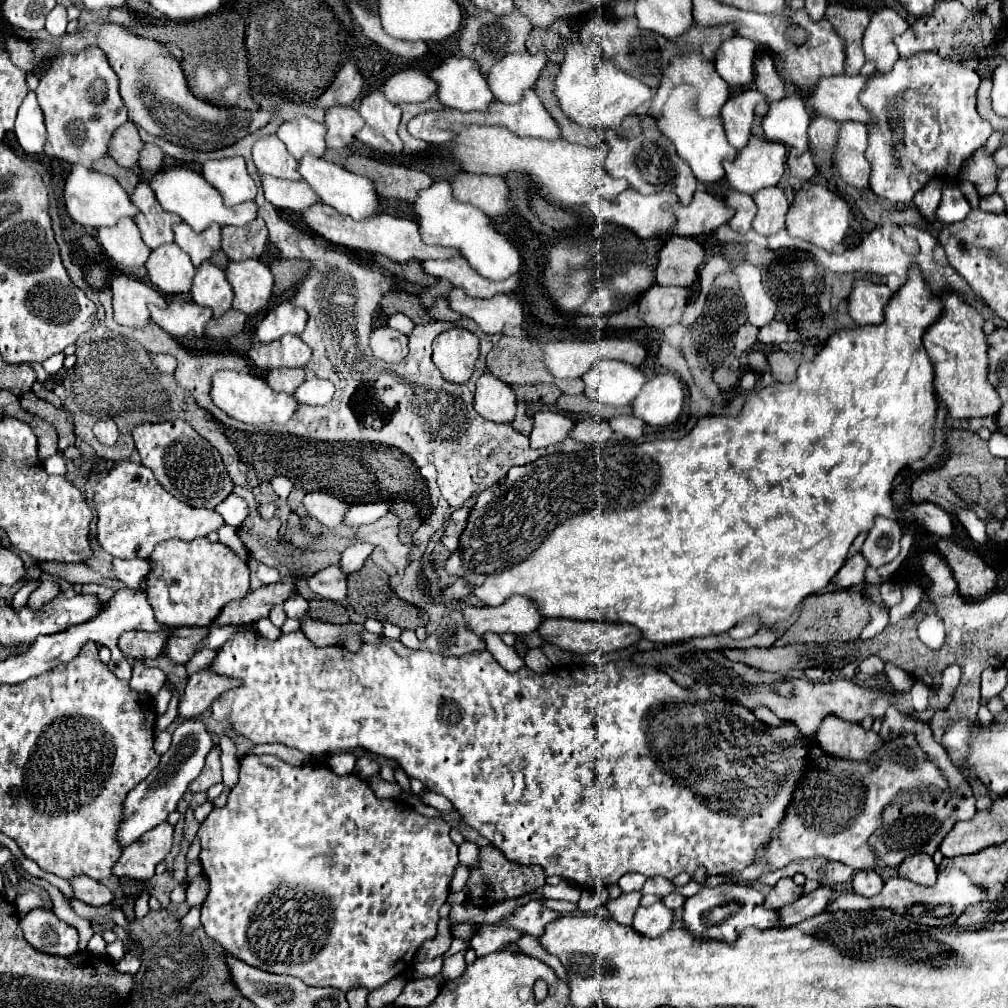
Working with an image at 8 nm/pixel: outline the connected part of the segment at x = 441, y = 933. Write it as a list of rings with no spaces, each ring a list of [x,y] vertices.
[[[440,919],[438,921],[438,935],[436,939],[424,943],[420,947],[420,951],[416,953],[418,961],[426,961],[426,959],[434,959],[438,955],[442,955],[446,949],[450,947],[450,919]]]

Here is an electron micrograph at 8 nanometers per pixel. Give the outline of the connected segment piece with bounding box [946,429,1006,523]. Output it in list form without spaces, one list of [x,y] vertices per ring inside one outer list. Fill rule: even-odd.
[[[956,429],[956,431],[948,431],[948,445],[946,445],[952,455],[948,457],[946,461],[946,471],[948,471],[948,477],[958,477],[958,475],[972,475],[978,479],[980,483],[980,497],[976,499],[974,505],[970,505],[978,517],[988,523],[988,517],[986,515],[994,515],[998,519],[1004,519],[1006,517],[1006,499],[1002,495],[1004,487],[1002,487],[1002,481],[1006,481],[1006,461],[1000,459],[1000,457],[994,457],[990,455],[988,451],[988,441],[980,439],[976,433],[972,431],[964,431],[964,429]]]

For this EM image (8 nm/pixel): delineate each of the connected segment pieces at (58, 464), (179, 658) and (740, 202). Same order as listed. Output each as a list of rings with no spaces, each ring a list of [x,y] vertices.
[[[58,453],[48,457],[44,461],[44,469],[50,473],[50,475],[66,475],[66,459],[60,457]]]
[[[178,627],[170,633],[164,655],[176,663],[188,663],[198,645],[208,637],[208,627]]]
[[[730,191],[726,197],[726,205],[734,209],[734,217],[730,219],[730,227],[738,233],[746,233],[752,227],[752,219],[756,215],[754,199],[742,191]]]

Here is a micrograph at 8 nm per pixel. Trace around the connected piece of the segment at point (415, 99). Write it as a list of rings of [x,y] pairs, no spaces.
[[[406,69],[390,75],[382,93],[390,103],[420,103],[436,93],[436,83],[418,69]]]

